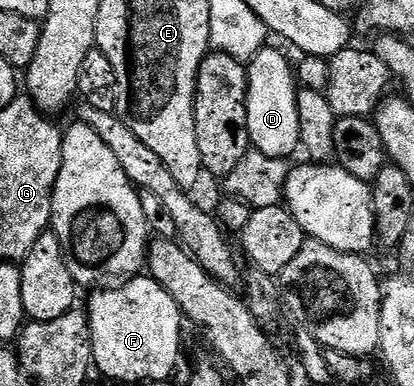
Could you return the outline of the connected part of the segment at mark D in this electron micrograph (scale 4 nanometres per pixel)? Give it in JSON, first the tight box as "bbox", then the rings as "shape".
{"bbox":[247,46,300,158],"shape":[[[271,46],[264,47],[262,53],[250,61],[247,69],[247,125],[254,151],[287,158],[294,148],[300,147],[295,105],[297,84],[292,77],[291,80],[286,70],[279,68],[279,56]]]}

